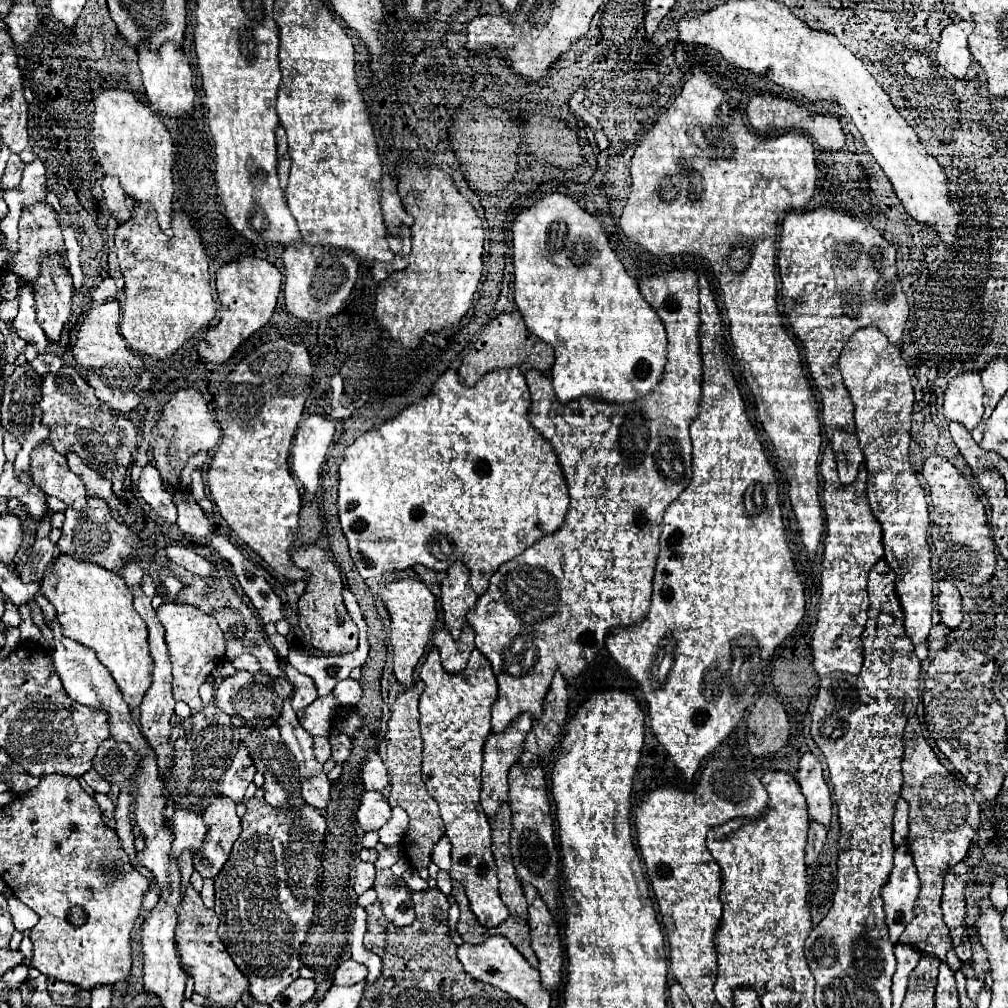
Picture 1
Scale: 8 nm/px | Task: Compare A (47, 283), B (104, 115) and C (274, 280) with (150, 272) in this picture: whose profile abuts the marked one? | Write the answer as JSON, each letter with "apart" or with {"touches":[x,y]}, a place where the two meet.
{"A":"apart","B":{"touches":[157,219]},"C":{"touches":[216,300]}}

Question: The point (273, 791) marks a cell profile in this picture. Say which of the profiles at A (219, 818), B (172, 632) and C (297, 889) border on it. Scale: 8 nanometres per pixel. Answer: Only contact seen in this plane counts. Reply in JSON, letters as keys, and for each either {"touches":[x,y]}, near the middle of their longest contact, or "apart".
{"A":"apart","B":"apart","C":{"touches":[278,808]}}

